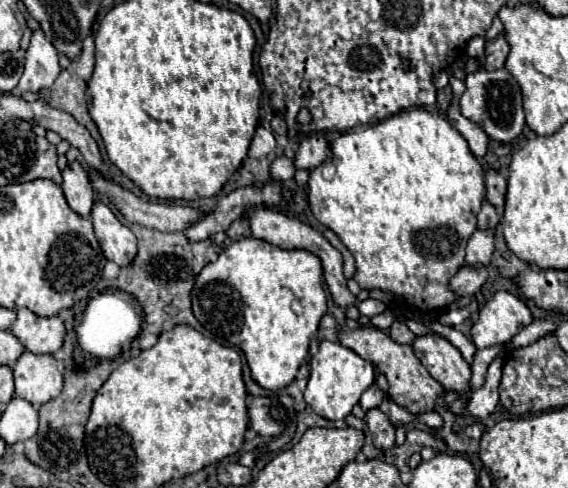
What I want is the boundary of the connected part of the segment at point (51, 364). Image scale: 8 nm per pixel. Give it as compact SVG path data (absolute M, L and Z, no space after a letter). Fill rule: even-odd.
M25 350L13 366L13 376L15 394L35 406L53 400L63 388L63 374L51 354L33 354Z

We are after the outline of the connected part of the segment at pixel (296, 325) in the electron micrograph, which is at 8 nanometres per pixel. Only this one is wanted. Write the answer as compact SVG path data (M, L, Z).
M253 236L229 244L215 262L207 264L193 286L193 314L219 340L239 346L251 368L253 380L267 390L281 390L295 380L299 364L309 352L309 342L327 312L321 260L309 250L283 250Z

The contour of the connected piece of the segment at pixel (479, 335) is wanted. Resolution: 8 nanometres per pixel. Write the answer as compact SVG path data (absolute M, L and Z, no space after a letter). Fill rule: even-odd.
M501 290L481 310L479 320L471 328L471 338L477 350L511 342L523 324L531 324L533 316L525 302Z

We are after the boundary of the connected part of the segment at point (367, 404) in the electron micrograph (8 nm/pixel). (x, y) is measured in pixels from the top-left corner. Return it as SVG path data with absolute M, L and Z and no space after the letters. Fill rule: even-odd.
M373 384L369 390L363 392L359 404L361 404L361 408L367 412L367 410L371 410L371 408L377 408L377 406L383 402L383 398L385 398L385 392L383 392L377 384Z

